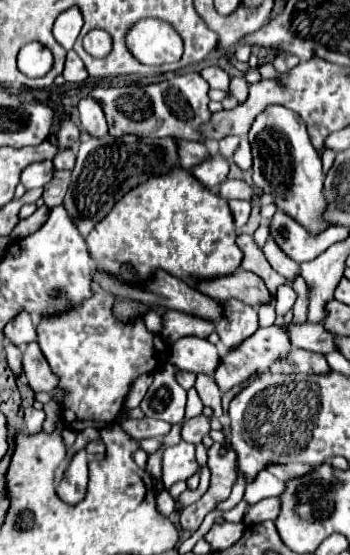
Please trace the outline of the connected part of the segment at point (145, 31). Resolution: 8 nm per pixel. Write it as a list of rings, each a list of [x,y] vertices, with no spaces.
[[[141,19],[129,29],[125,45],[143,65],[163,65],[179,61],[183,41],[177,31],[161,19]]]

